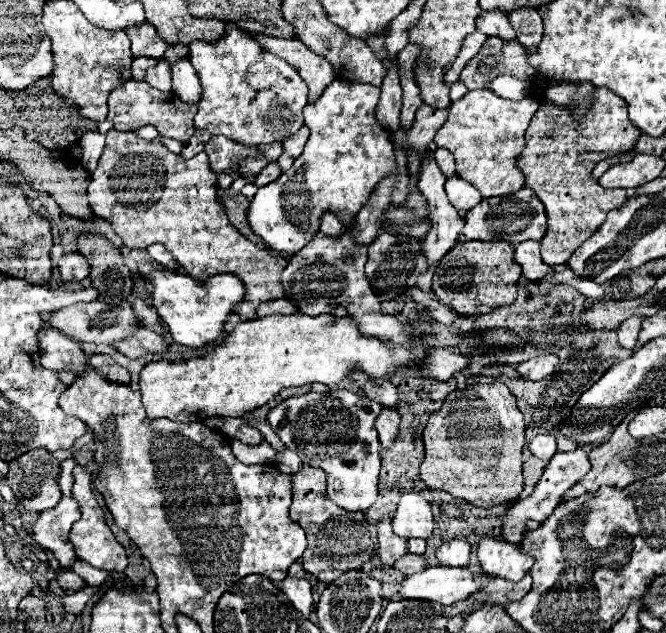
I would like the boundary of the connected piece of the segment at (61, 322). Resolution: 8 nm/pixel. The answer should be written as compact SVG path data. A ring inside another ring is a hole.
M93 300L93 302L79 302L79 304L51 312L51 318L43 324L43 328L55 328L75 342L113 344L115 340L121 340L121 338L133 334L137 330L137 324L135 324L135 314L133 314L129 302L121 304L119 308L109 308L107 304Z

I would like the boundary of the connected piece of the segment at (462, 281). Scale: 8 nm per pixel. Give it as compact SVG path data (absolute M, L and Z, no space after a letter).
M493 240L491 244L467 242L457 244L453 252L447 252L433 274L431 290L441 304L453 308L461 316L481 316L495 308L509 306L517 300L517 282L521 268L513 260L513 248L505 240Z

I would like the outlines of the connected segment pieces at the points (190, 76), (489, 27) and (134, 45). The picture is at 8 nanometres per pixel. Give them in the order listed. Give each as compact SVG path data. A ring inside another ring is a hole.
M179 60L177 64L173 64L171 72L173 72L173 92L183 102L197 104L201 100L201 82L189 60Z
M481 12L477 20L477 30L487 32L487 36L497 36L505 42L517 40L517 32L511 28L507 16L499 16L499 12Z
M141 24L141 26L131 26L125 28L125 34L131 38L131 52L135 58L145 56L145 58L163 58L163 52L169 48L169 44L163 44L159 40L155 28L151 24Z

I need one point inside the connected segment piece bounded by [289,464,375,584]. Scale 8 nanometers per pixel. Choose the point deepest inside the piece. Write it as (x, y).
(337, 541)

